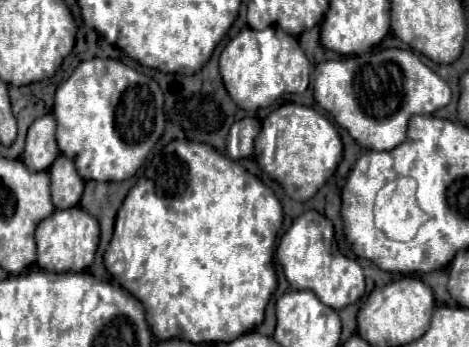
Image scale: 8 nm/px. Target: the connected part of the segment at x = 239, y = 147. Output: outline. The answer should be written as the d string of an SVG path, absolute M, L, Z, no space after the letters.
M243 117L241 121L235 121L227 137L227 155L231 159L251 157L253 141L259 129L261 129L261 121L255 117Z

